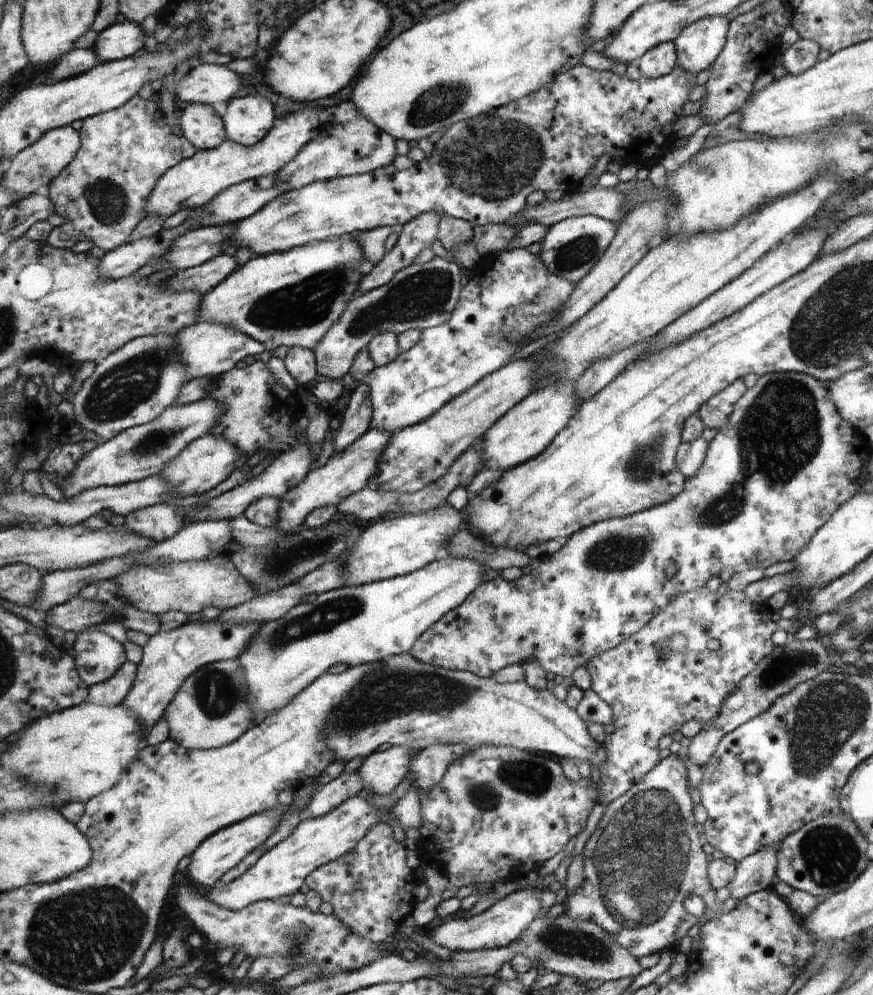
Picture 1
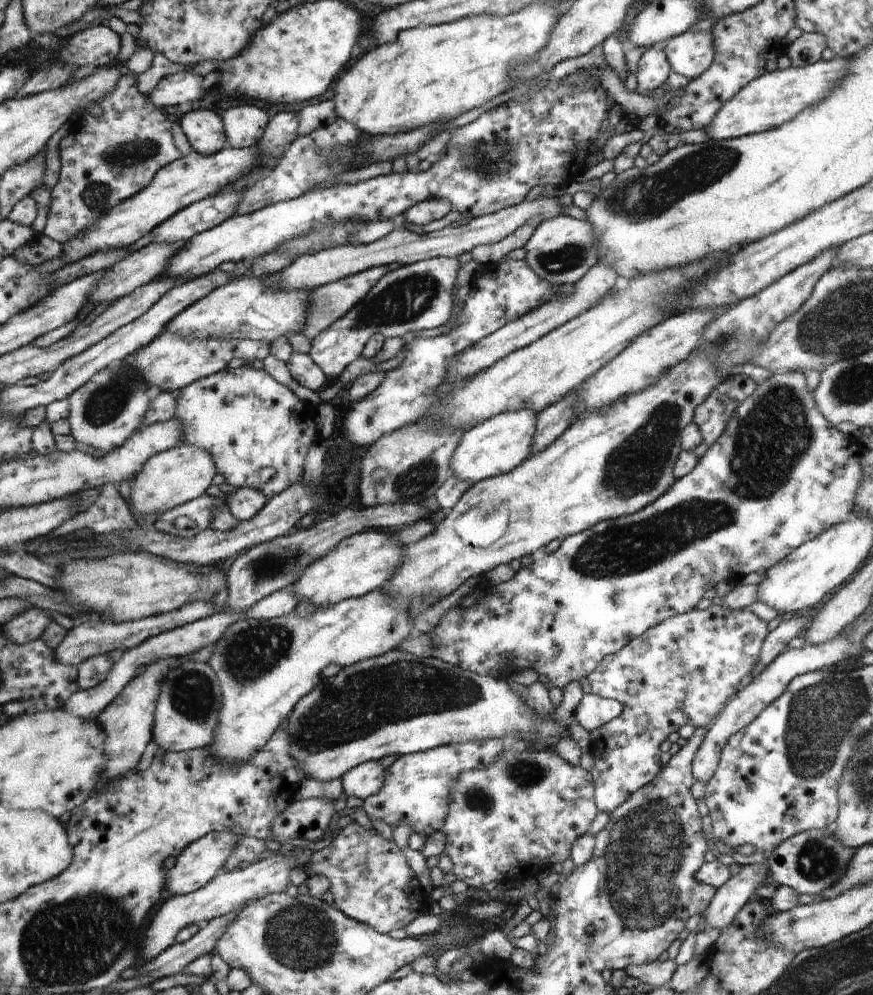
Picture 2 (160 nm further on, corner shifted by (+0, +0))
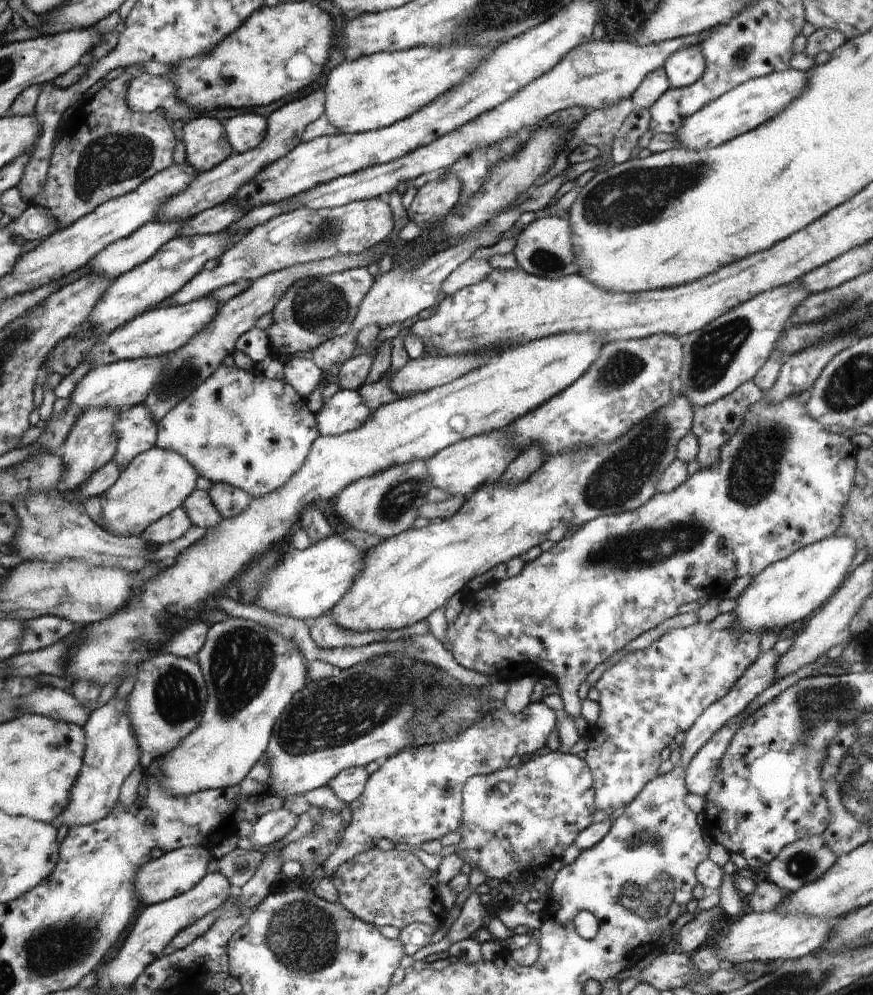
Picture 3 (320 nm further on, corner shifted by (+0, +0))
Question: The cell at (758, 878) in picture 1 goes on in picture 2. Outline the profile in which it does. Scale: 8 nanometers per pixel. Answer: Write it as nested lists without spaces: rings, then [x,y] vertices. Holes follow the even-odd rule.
[[[756,863],[735,868],[732,876],[715,892],[710,904],[706,907],[704,914],[704,928],[720,929],[726,928],[734,922],[738,911],[750,900],[750,896],[756,893],[756,889],[766,884],[767,863]]]

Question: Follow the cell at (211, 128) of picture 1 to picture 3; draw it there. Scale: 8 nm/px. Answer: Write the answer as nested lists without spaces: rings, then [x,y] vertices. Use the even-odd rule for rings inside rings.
[[[208,116],[189,120],[184,128],[187,164],[197,173],[212,170],[234,153],[224,123]]]

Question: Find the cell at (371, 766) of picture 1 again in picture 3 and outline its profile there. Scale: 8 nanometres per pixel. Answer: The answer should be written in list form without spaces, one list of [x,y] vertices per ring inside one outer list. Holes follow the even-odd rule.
[[[364,767],[347,768],[327,785],[344,804],[354,802],[364,791],[369,773]]]

